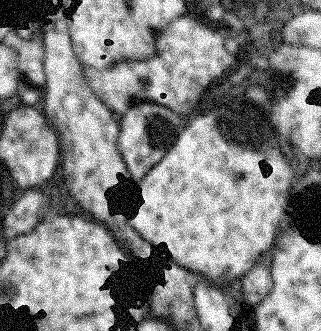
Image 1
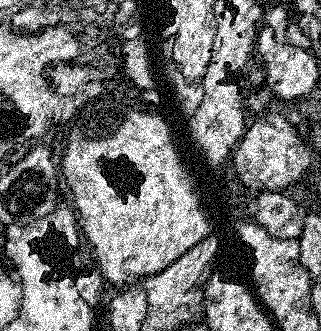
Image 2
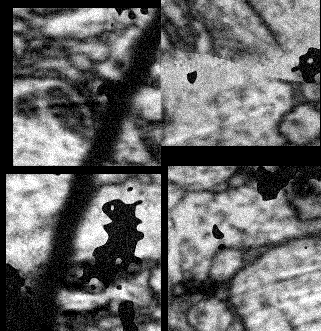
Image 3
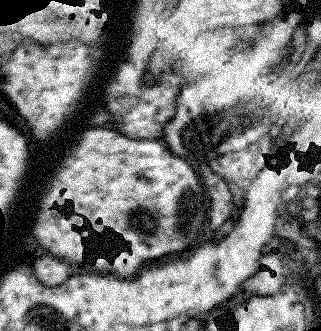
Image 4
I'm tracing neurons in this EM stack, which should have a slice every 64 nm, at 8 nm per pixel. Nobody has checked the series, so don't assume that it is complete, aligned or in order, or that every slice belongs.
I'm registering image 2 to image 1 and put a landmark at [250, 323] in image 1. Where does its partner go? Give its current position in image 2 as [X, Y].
[94, 326]

